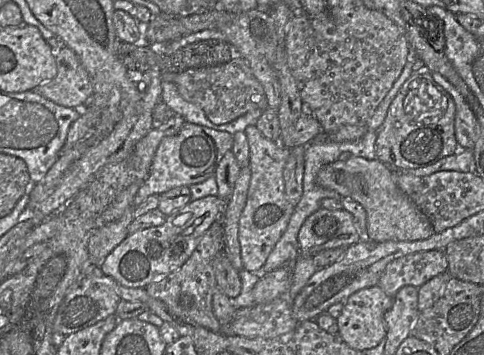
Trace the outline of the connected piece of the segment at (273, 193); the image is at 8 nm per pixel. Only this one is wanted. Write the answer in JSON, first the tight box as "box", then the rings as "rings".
{"box":[238,126,295,273],"rings":[[[248,126],[244,133],[250,150],[251,179],[246,204],[239,219],[238,238],[243,269],[253,273],[263,268],[285,232],[295,207],[286,198],[283,178],[290,149],[265,138],[255,126]]]}

